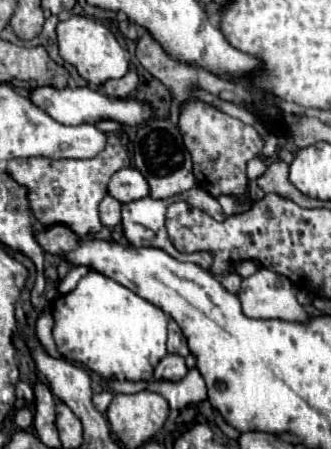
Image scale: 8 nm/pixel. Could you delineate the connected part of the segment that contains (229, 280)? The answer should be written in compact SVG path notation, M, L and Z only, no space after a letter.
M223 272L219 278L221 278L221 284L223 284L229 292L233 292L233 294L239 292L239 288L241 288L241 276L239 276L239 274L235 274L235 272Z

